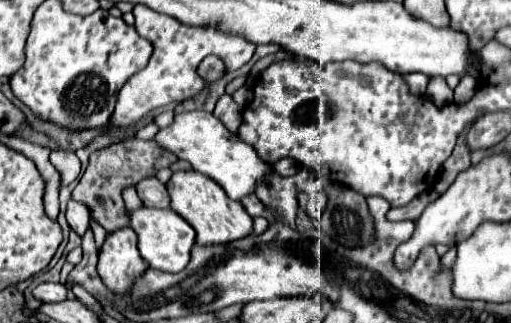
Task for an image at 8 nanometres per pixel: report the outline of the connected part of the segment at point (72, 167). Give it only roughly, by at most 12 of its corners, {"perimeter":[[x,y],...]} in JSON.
{"perimeter":[[51,152],[51,164],[61,174],[61,188],[79,178],[75,152]]}

